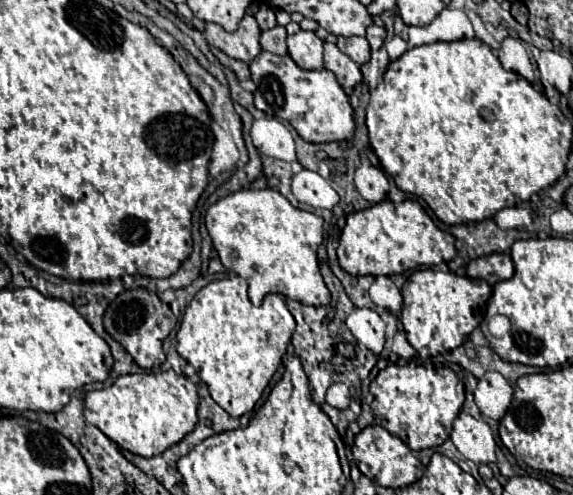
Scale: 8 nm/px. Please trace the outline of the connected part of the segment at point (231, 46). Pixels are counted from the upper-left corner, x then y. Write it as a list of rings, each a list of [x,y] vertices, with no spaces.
[[[243,16],[239,30],[233,34],[225,32],[219,24],[213,24],[213,22],[205,24],[207,42],[223,50],[227,56],[243,60],[243,62],[251,62],[261,52],[259,36],[261,36],[261,30],[257,26],[255,16]]]

